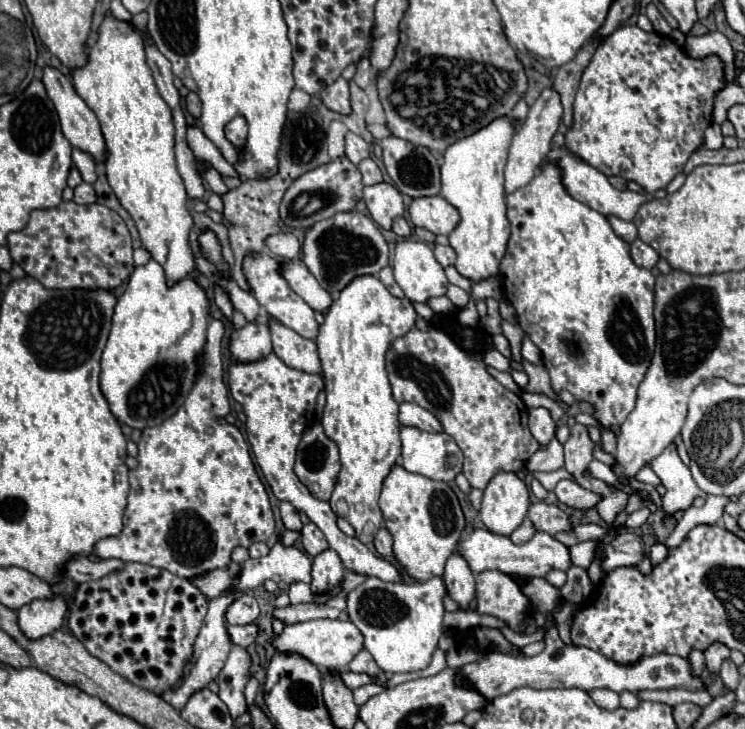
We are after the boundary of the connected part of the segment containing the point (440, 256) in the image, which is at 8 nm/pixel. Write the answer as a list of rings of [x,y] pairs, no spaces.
[[[435,246],[433,248],[433,252],[435,252],[435,258],[437,258],[437,262],[445,268],[445,266],[453,266],[455,264],[455,250],[451,248],[451,246]]]

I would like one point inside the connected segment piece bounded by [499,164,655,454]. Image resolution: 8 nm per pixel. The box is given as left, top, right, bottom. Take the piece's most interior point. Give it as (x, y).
(568, 276)

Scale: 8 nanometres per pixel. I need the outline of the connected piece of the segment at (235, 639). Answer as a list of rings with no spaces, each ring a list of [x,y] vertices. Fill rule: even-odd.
[[[247,624],[247,626],[227,626],[227,632],[229,632],[233,644],[247,648],[255,640],[255,636],[257,636],[257,626],[255,624]]]

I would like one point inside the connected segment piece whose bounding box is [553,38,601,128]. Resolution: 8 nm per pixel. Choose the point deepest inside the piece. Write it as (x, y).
(566, 82)

